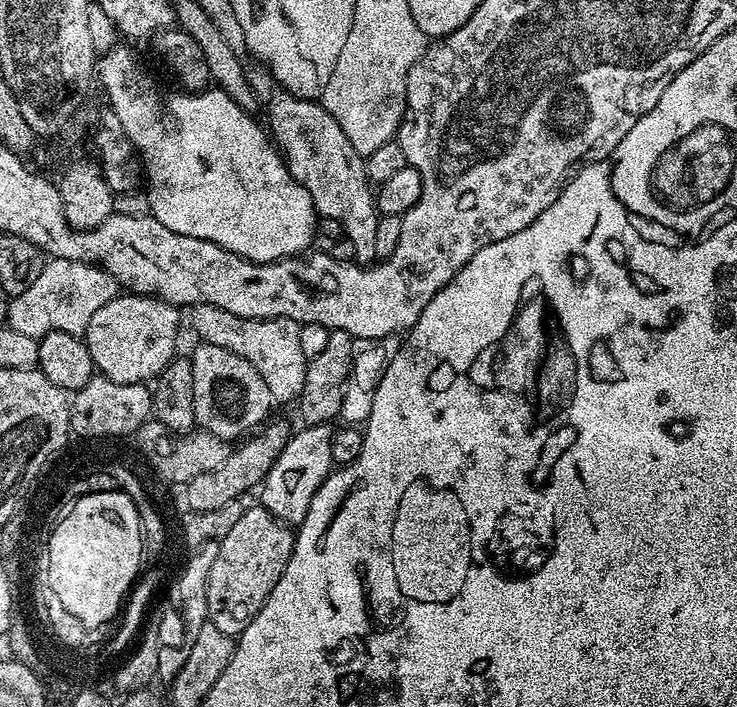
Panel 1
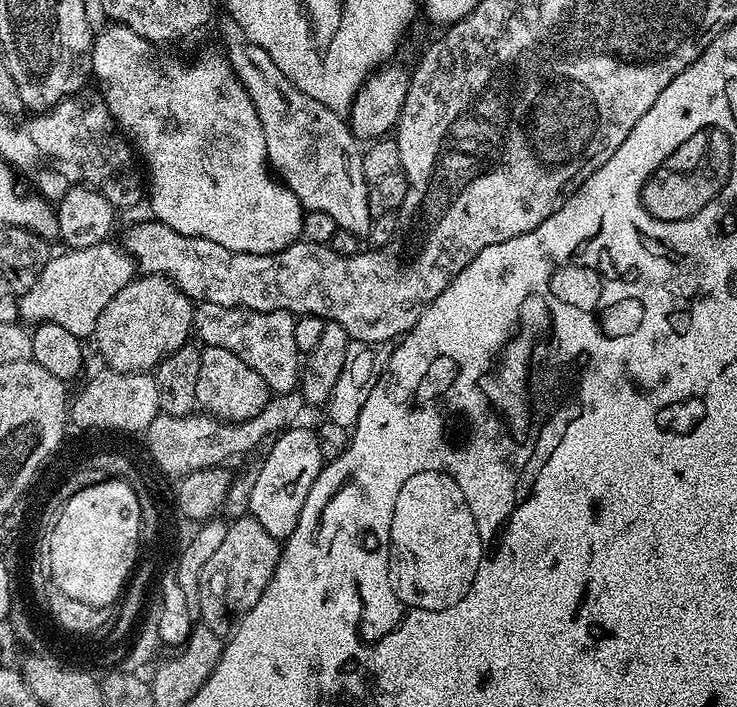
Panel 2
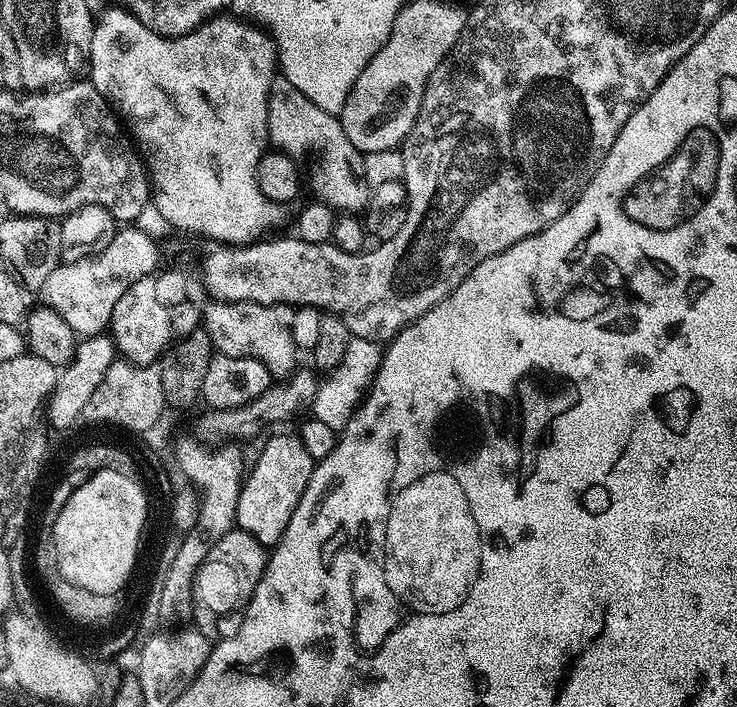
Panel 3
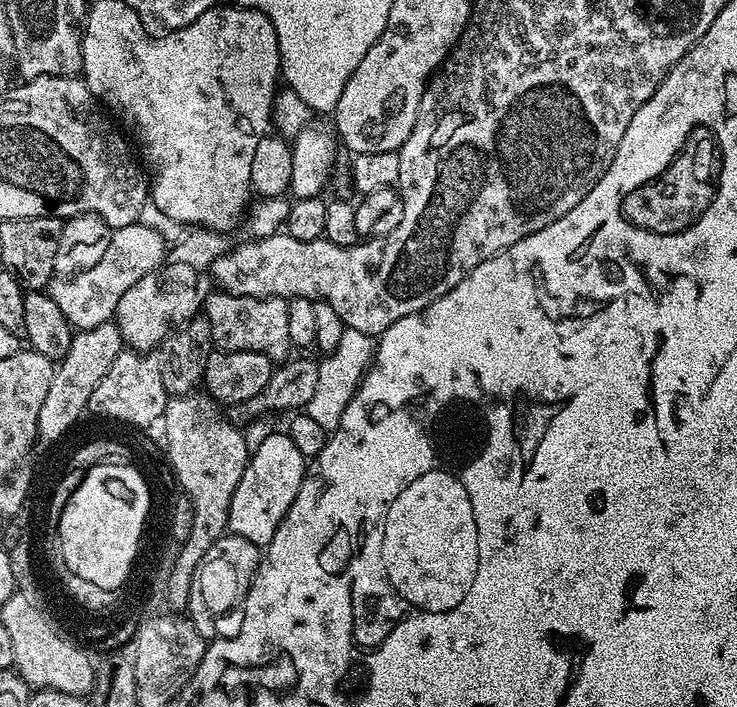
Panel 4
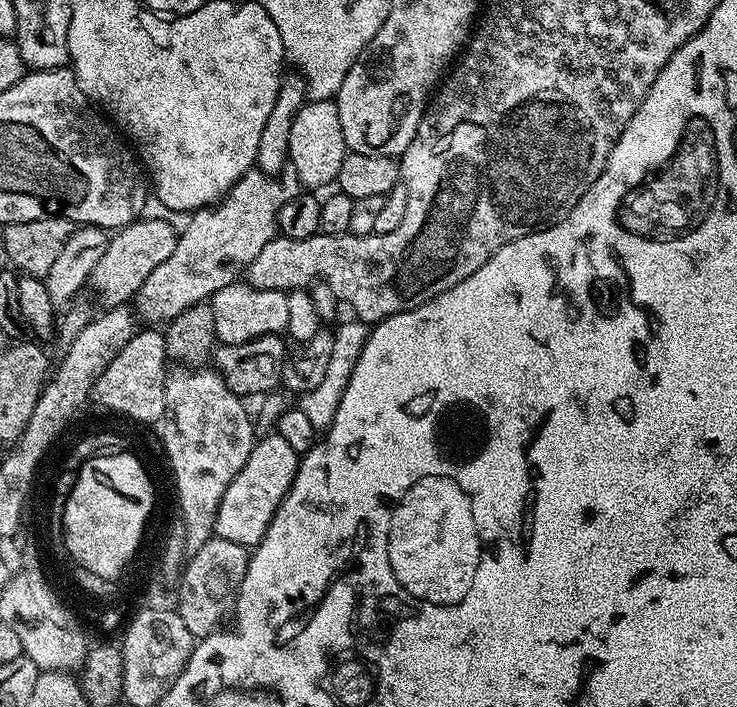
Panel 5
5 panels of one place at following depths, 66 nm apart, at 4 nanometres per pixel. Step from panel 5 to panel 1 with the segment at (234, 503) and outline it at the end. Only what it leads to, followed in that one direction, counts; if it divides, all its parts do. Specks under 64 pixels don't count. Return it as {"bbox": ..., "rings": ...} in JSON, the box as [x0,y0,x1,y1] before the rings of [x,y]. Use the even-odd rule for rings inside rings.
{"bbox":[258,424,334,526],"rings":[[[309,424],[301,429],[301,432],[296,430],[291,433],[282,452],[278,454],[277,460],[258,488],[259,503],[270,515],[278,517],[283,524],[289,526],[299,526],[303,522],[306,510],[310,510],[312,496],[334,468],[330,456],[334,435],[333,425]]]}

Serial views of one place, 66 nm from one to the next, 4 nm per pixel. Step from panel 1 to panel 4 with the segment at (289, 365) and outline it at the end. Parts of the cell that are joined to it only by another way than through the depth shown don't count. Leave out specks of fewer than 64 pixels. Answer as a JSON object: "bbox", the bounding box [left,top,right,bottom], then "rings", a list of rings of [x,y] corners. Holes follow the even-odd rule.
{"bbox":[202,290,294,362],"rings":[[[212,290],[204,298],[202,316],[209,320],[212,343],[221,352],[257,352],[266,354],[274,362],[284,362],[289,359],[288,351],[293,351],[294,345],[290,342],[288,301],[280,296],[250,298],[249,296],[230,294],[223,290]]]}

